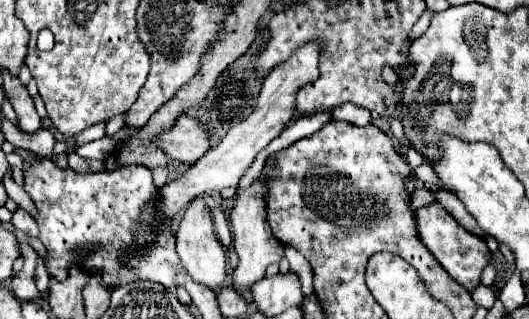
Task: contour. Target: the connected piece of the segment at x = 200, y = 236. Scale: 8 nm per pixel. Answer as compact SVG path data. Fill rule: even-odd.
M196 199L196 203L190 203L190 207L186 209L186 213L180 221L180 227L176 231L176 251L180 255L180 261L182 261L184 269L188 271L188 275L194 281L210 287L212 291L218 291L218 289L224 287L228 259L226 259L226 253L224 253L224 247L222 247L220 239L214 233L210 209L204 205L202 199Z

